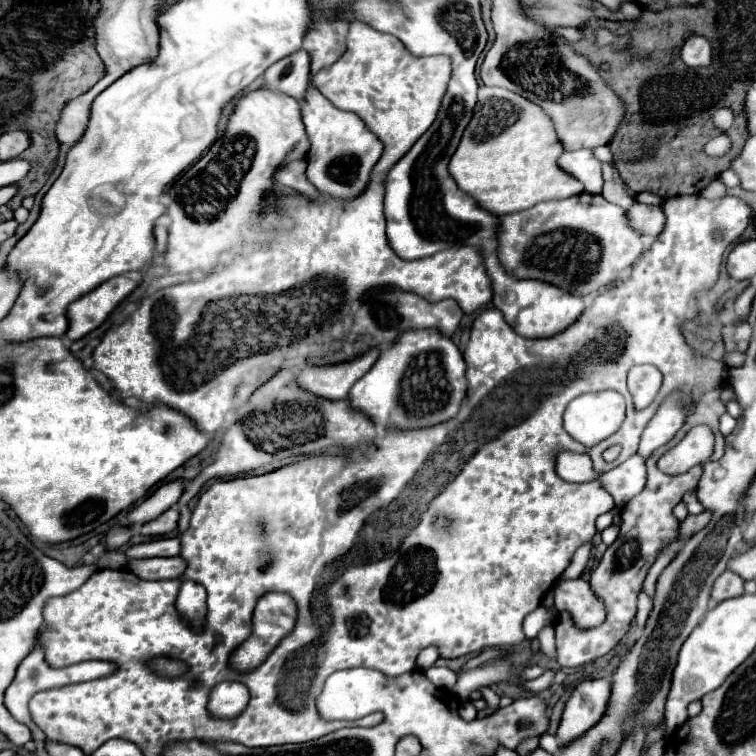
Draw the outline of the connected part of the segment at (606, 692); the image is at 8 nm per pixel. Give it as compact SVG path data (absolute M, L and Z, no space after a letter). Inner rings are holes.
M586 679L576 685L570 699L566 701L558 737L568 743L588 731L602 717L610 699L610 679Z

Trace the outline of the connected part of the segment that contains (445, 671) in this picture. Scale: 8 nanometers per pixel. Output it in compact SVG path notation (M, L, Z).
M430 667L426 671L426 675L440 689L452 689L456 685L458 677L460 677L460 673L458 671L452 671L450 667Z

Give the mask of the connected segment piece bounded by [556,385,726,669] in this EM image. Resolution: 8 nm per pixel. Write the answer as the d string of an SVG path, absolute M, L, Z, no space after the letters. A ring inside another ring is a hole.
M724 385L704 393L700 397L700 401L696 403L694 415L684 423L684 427L676 433L676 437L670 443L666 443L662 449L656 449L656 453L652 453L652 457L646 461L646 469L648 469L646 487L642 489L642 493L638 493L634 499L630 499L622 507L622 511L620 511L622 525L620 525L618 541L614 541L606 549L606 553L602 555L600 565L590 575L592 591L604 603L606 621L602 625L598 625L596 629L580 629L580 627L576 627L568 613L560 613L560 617L556 621L556 651L558 651L558 665L562 669L580 667L580 665L586 665L586 663L606 655L608 651L612 651L616 647L616 643L630 629L630 623L636 617L636 597L638 597L638 591L642 589L646 573L654 565L660 547L676 537L678 519L674 517L672 511L680 503L682 495L688 489L696 487L696 483L698 483L698 479L702 475L702 465L696 465L696 467L692 467L690 471L686 471L682 475L666 475L666 473L662 473L658 469L656 463L666 451L670 451L674 445L678 445L684 439L684 435L696 425L708 425L712 429L714 437L716 437L716 445L714 445L714 453L712 453L710 461L718 461L724 455L724 435L718 431L718 419L720 419L722 413L726 413L724 403L720 401L722 389L724 389Z

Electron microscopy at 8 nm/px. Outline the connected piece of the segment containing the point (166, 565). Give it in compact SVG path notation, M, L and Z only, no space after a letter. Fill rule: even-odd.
M180 557L130 559L128 569L140 579L174 579L184 573L184 561Z

